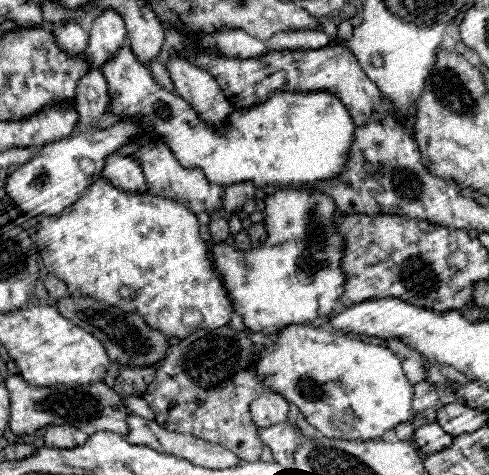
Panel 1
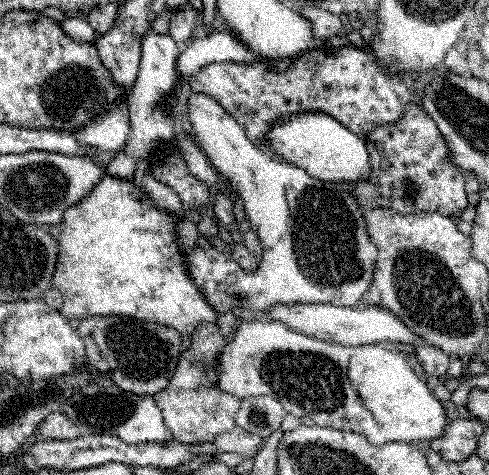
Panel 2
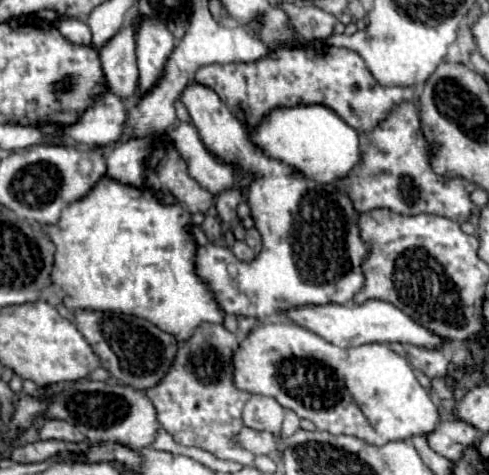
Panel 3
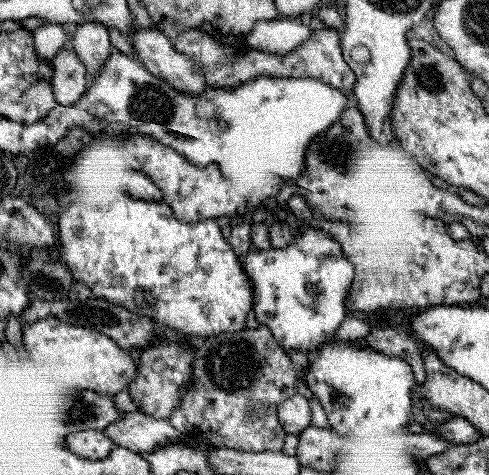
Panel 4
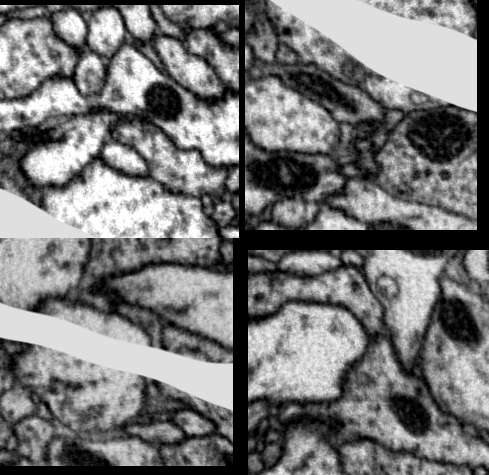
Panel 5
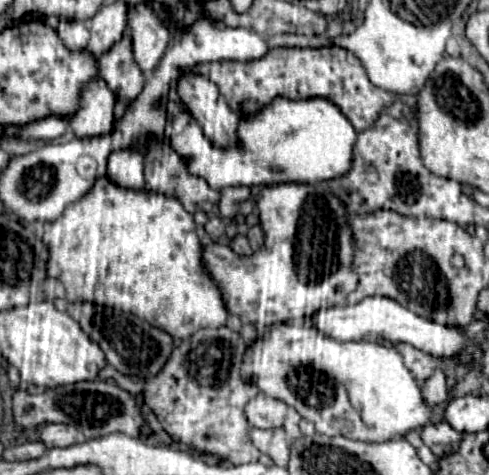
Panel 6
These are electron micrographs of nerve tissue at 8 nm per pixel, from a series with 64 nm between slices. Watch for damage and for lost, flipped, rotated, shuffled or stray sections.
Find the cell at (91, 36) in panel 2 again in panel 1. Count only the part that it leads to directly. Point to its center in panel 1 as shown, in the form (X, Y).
(70, 37)

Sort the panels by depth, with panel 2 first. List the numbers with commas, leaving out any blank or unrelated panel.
2, 3, 6, 1, 5, 4

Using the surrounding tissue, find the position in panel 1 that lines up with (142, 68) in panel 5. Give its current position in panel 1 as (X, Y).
(143, 78)

